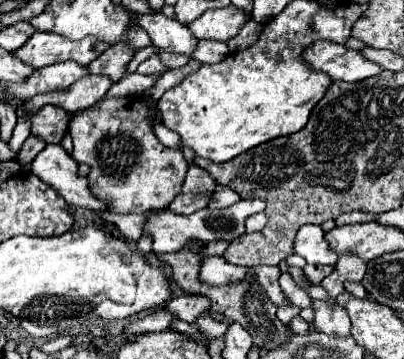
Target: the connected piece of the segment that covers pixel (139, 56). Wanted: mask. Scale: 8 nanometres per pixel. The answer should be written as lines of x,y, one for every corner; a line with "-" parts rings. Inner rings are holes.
150,45
149,47
146,47
145,49
142,49
141,51
137,52
135,54
134,58
128,64
125,76
135,73
137,67
139,66
139,64
141,62
143,62
150,56
157,54
160,51
162,51
162,49
159,49
159,48
157,49
157,47
155,47
155,45

